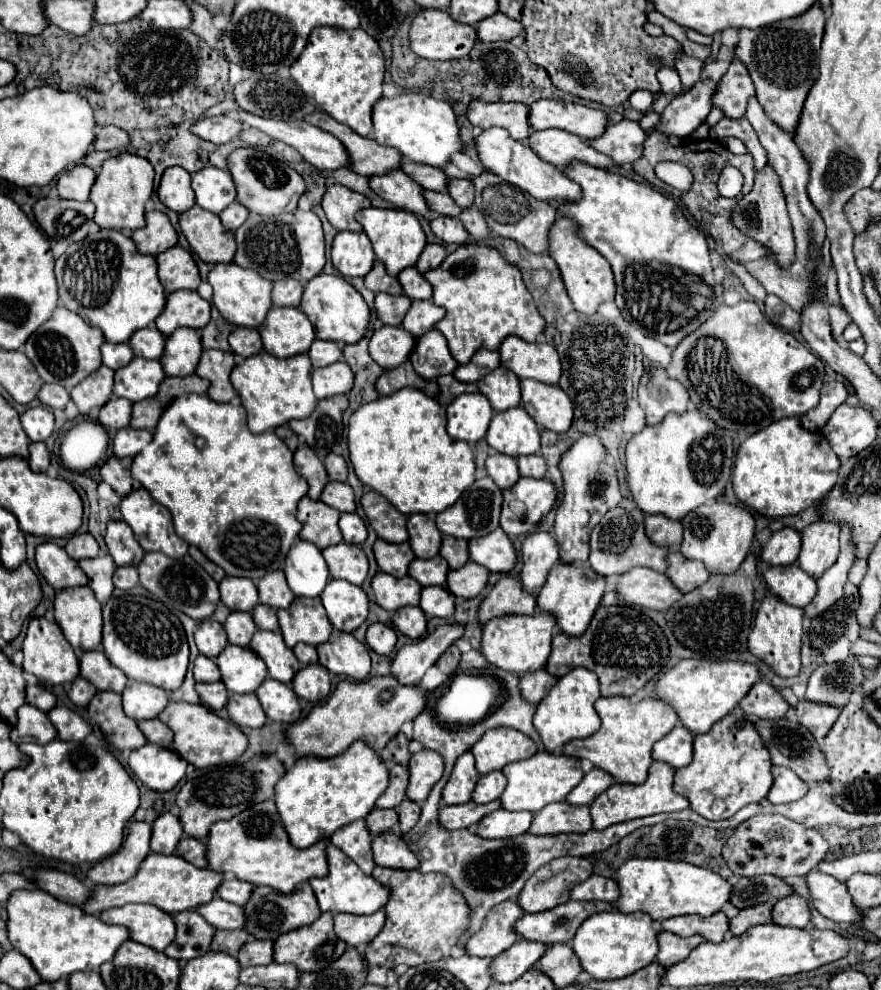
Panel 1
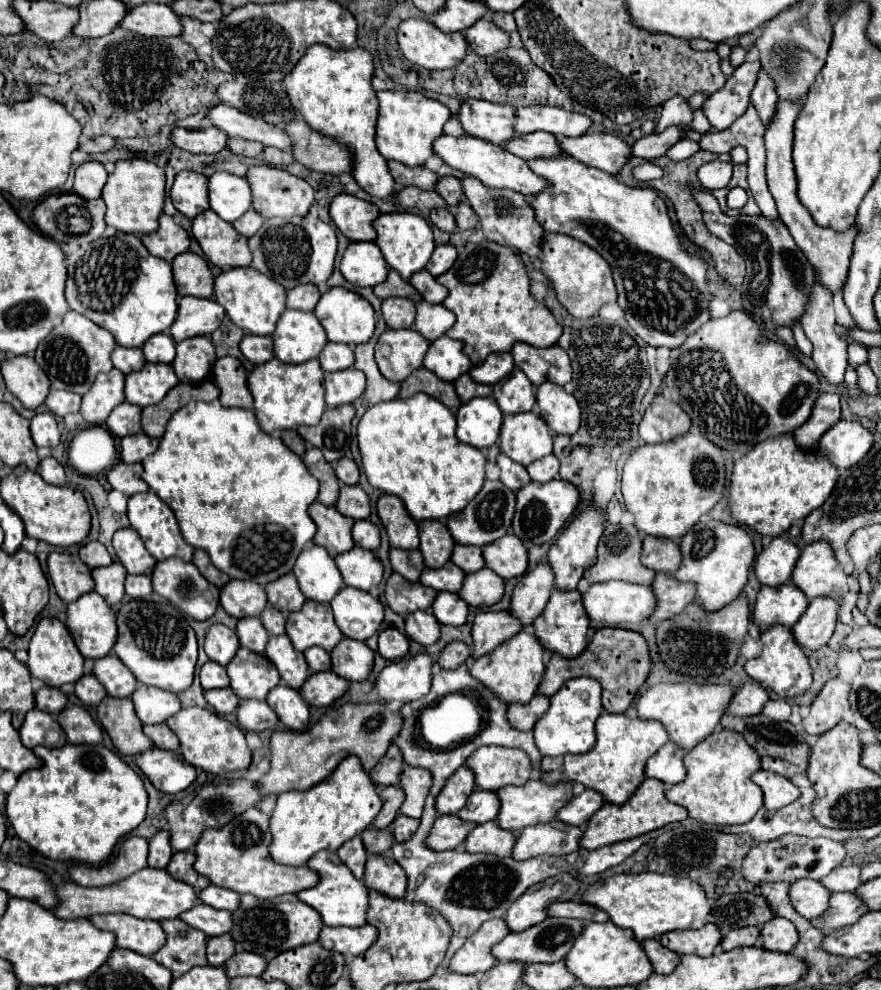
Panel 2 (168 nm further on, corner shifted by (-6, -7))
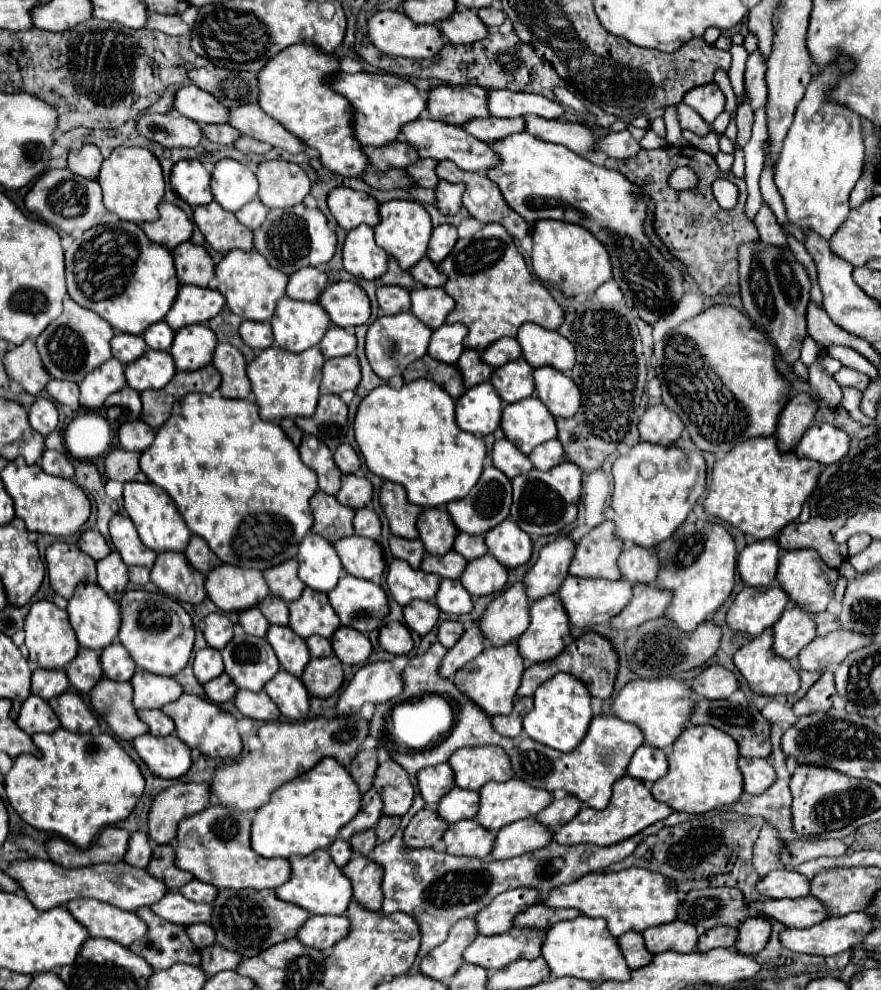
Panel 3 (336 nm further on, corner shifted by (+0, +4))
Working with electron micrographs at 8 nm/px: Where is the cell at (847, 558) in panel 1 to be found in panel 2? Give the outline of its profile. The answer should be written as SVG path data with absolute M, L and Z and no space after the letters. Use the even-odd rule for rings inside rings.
M815 598L809 602L803 616L791 628L795 642L801 644L803 650L819 650L825 646L835 630L839 604L833 598Z

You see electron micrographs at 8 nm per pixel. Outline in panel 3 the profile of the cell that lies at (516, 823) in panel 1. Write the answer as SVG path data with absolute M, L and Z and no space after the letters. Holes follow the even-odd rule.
M463 819L455 825L449 825L443 835L447 853L451 855L471 855L471 857L489 857L495 843L495 833L479 827L477 821Z

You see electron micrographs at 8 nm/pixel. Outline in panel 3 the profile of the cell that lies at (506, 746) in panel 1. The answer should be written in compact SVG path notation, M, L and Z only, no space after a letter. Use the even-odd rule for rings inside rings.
M497 745L457 749L449 765L455 773L455 783L463 789L481 789L487 781L507 781L513 777L511 759Z

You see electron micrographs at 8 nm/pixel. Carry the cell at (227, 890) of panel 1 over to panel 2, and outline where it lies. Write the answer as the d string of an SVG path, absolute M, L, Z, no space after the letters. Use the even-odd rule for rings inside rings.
M207 886L205 890L199 892L199 902L217 910L233 912L237 908L235 904L239 902L239 894L235 894L233 890L219 888L219 886Z

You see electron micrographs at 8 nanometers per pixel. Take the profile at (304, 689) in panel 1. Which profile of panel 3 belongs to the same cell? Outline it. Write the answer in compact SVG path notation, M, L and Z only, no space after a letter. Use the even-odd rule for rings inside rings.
M335 655L321 657L321 659L311 659L307 663L303 675L301 675L301 681L307 687L309 695L331 697L343 685L341 661Z

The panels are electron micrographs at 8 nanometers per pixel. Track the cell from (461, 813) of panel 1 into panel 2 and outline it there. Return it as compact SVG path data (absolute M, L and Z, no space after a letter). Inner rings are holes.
M439 816L427 836L427 846L437 852L459 848L467 834L475 828L473 822L463 822L457 816Z

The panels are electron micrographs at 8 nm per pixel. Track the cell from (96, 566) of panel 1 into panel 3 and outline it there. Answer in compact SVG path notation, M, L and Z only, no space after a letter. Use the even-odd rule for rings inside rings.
M117 551L97 561L97 585L103 587L111 597L121 595L127 587L127 581L127 565Z

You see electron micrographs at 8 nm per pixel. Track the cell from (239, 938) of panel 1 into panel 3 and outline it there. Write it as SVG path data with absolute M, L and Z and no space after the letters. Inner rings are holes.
M205 923L189 925L189 927L187 927L187 933L189 933L191 941L195 943L195 947L199 947L199 949L211 947L211 945L215 943L215 931L213 931L211 925L205 925Z

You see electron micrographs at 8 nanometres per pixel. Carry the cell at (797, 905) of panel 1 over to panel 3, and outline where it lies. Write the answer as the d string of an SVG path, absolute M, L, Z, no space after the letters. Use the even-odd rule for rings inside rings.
M751 917L739 929L735 949L747 955L757 955L771 937L771 921L765 917Z

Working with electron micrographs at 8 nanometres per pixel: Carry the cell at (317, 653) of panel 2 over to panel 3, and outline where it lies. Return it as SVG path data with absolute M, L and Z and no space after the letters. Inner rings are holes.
M319 635L309 637L309 639L307 639L307 647L309 647L309 651L311 651L311 657L327 657L327 655L333 655L329 639L319 637Z

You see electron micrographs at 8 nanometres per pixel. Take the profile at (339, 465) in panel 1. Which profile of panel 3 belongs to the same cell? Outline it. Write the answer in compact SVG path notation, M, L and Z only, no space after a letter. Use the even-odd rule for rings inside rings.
M339 445L335 449L335 465L341 469L341 473L357 473L361 463L351 445Z

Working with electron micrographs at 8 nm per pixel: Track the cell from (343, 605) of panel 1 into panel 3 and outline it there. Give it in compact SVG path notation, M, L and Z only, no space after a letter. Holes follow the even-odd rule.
M343 575L333 591L327 593L331 607L341 619L341 625L361 633L379 629L389 613L387 593L365 579Z

